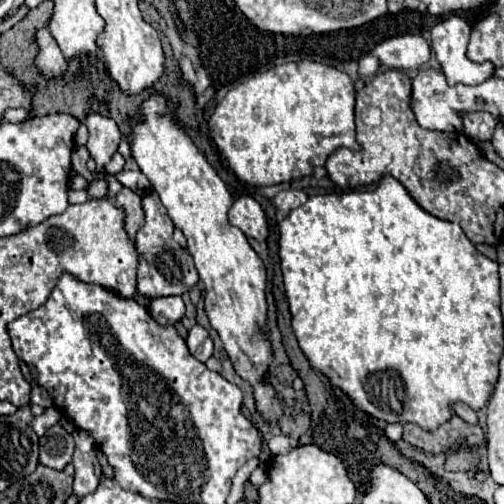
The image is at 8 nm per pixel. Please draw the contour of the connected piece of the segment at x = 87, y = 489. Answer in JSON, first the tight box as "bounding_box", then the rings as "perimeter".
{"bounding_box":[72,429,102,497],"perimeter":[[[76,429],[72,433],[74,441],[76,441],[76,451],[74,451],[74,493],[78,497],[86,497],[88,493],[94,493],[100,485],[100,477],[102,477],[102,469],[96,457],[96,445],[90,437],[80,437],[86,435],[86,431]]]}

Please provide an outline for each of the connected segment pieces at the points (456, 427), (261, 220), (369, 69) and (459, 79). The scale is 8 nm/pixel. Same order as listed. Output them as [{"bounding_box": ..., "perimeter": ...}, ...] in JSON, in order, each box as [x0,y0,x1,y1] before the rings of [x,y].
[{"bounding_box":[404,417,484,455],"perimeter":[[[452,417],[450,421],[446,421],[434,431],[426,431],[426,429],[420,429],[418,425],[404,423],[404,441],[426,453],[436,455],[446,447],[452,447],[460,439],[468,439],[474,445],[484,443],[482,429],[478,425],[468,425],[458,417]]]},{"bounding_box":[230,195,268,241],"perimeter":[[[240,195],[230,207],[230,223],[246,237],[254,237],[256,241],[264,241],[268,237],[268,223],[262,207],[248,195]]]},{"bounding_box":[356,55,380,89],"perimeter":[[[366,55],[366,57],[362,57],[362,59],[358,61],[358,65],[360,65],[360,69],[358,69],[360,79],[356,81],[356,89],[362,89],[362,85],[364,85],[364,77],[374,75],[374,73],[380,69],[380,61],[378,61],[378,57]]]},{"bounding_box":[432,13,496,85],"perimeter":[[[458,13],[446,17],[436,27],[432,27],[432,49],[450,85],[456,83],[478,85],[494,77],[496,65],[492,65],[490,61],[472,63],[466,57],[468,37],[470,37],[470,25]]]}]

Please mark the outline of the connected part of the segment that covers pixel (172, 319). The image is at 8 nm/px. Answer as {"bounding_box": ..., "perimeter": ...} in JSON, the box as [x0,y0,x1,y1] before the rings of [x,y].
{"bounding_box":[150,297,186,325],"perimeter":[[[158,297],[150,301],[150,315],[160,325],[174,325],[184,319],[186,307],[182,297]]]}

